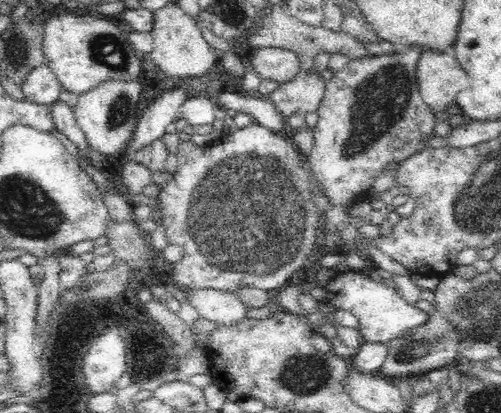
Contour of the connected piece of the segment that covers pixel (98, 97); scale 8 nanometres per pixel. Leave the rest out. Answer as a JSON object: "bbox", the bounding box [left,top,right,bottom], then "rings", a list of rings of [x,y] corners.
{"bbox":[73,79,142,156],"rings":[[[111,79],[80,95],[78,104],[73,107],[74,114],[92,150],[104,156],[122,154],[126,141],[131,137],[138,122],[136,109],[142,90],[138,79],[134,81]]]}

